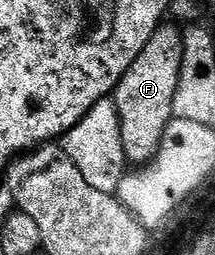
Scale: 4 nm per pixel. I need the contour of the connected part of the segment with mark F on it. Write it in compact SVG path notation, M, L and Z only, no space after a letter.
M169 23L161 24L147 39L147 47L139 51L139 59L131 63L123 79L111 96L117 104L121 124L121 138L126 162L130 166L145 166L160 149L164 129L174 118L172 100L179 84L180 68L183 64L184 39L182 30Z

